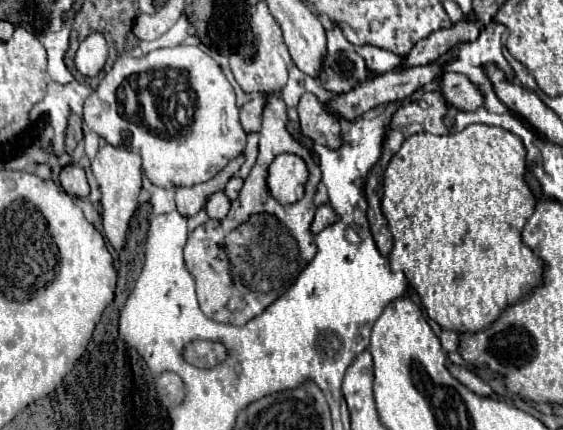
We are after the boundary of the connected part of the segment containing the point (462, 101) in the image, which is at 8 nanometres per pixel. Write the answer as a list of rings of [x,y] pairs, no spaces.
[[[444,73],[440,77],[440,93],[446,105],[458,111],[476,111],[478,107],[482,107],[484,101],[478,87],[470,83],[466,75],[460,73],[452,73],[450,77],[448,73]]]

